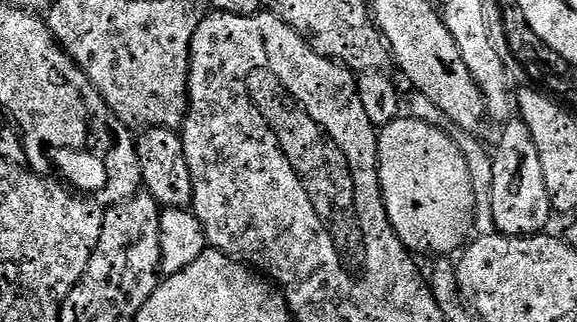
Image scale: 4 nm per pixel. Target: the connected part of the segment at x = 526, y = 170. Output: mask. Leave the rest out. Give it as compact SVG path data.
M512 117L502 127L499 144L493 150L493 186L491 206L494 229L513 237L533 237L542 233L553 211L547 184L543 179L542 164L539 163L538 148L520 117Z

